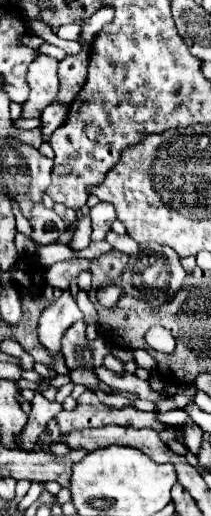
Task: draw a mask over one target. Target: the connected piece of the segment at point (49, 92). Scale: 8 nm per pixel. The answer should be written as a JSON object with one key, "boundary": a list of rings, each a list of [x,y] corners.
{"boundary":[[[40,55],[30,67],[36,67],[36,77],[30,83],[30,95],[22,105],[20,117],[40,117],[42,111],[58,99],[58,61]]]}

